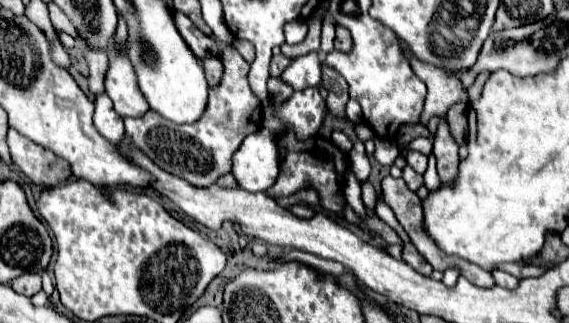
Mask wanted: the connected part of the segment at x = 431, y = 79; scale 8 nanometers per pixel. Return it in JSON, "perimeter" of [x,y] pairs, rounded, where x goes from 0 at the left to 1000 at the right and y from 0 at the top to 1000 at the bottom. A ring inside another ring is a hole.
{"perimeter":[[[705,133],[715,183],[722,189],[726,220],[747,251],[750,263],[750,307],[740,350],[740,387],[750,393],[754,368],[764,356],[782,356],[796,319],[821,319],[821,276],[800,232],[782,232],[779,214],[768,214],[764,201],[750,201],[743,189],[733,189],[715,133]]]}

